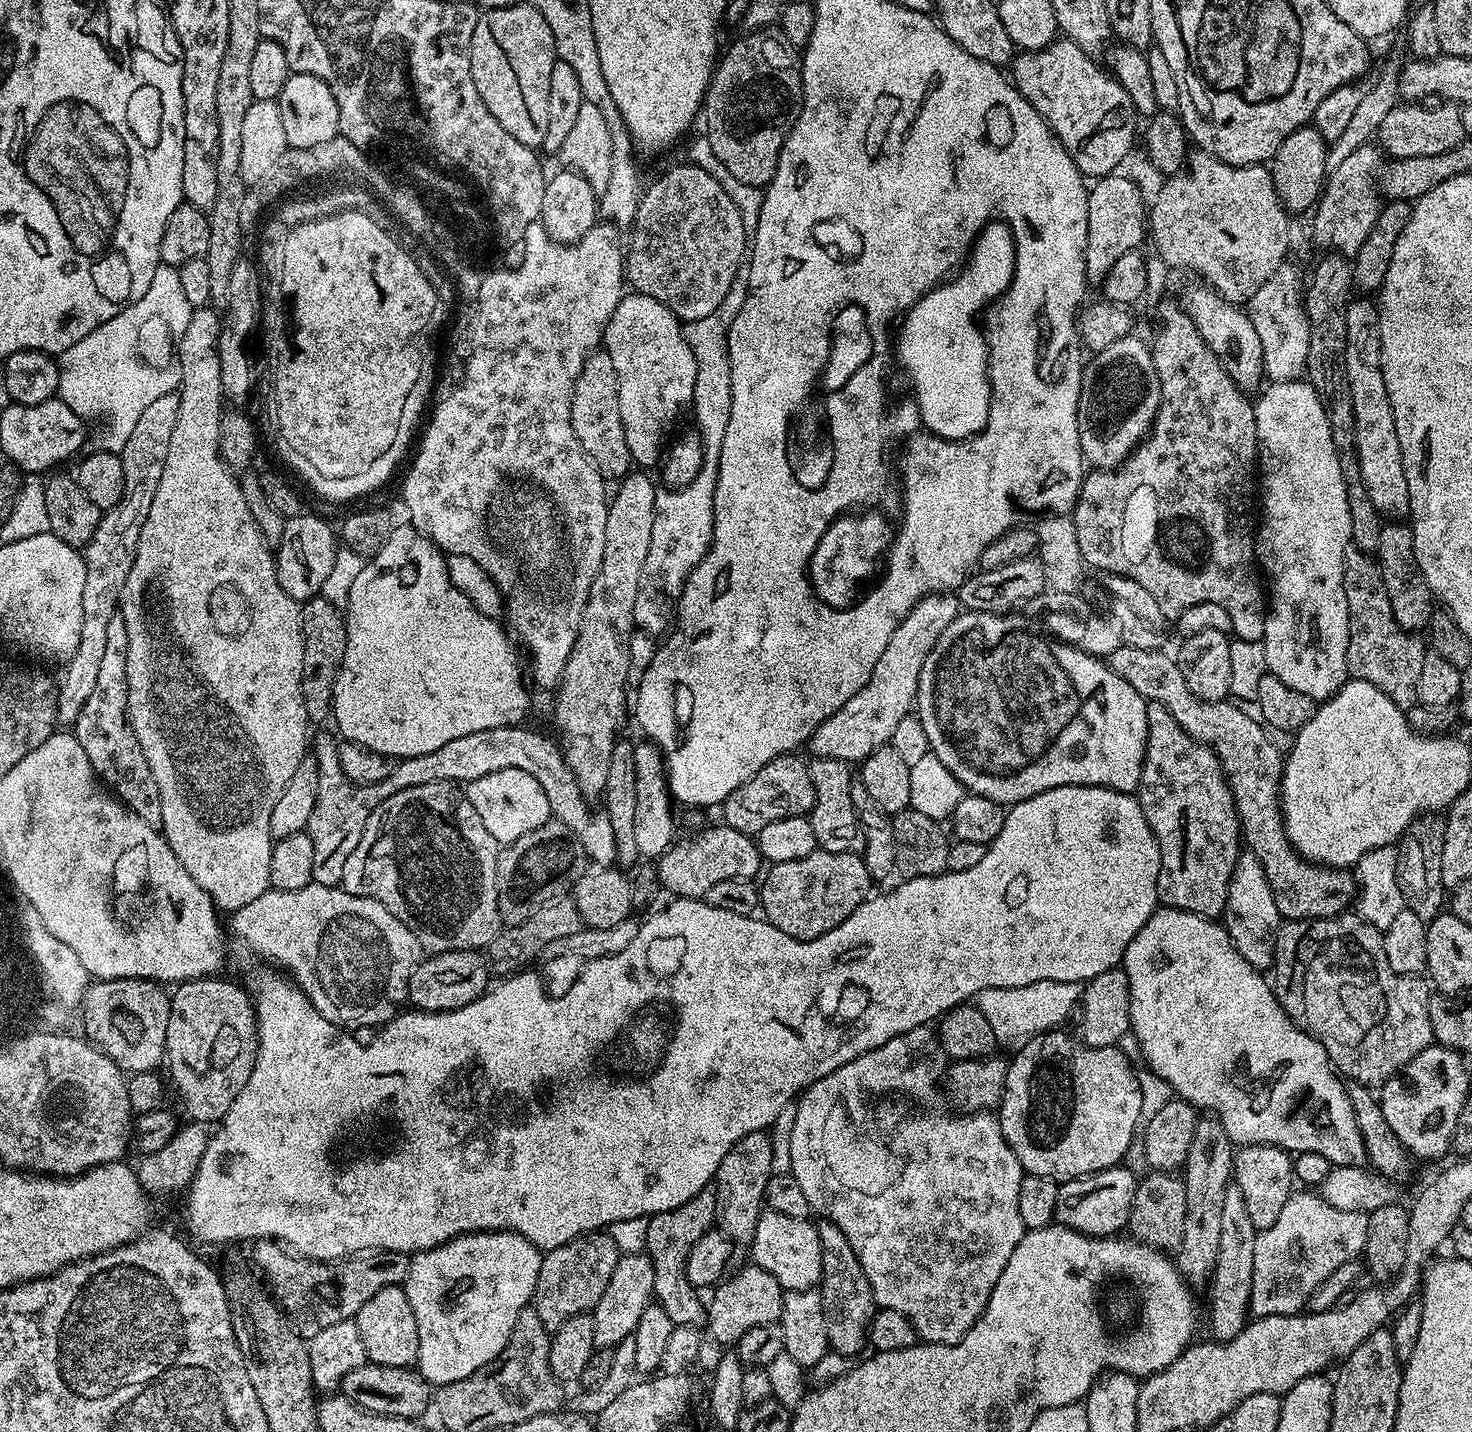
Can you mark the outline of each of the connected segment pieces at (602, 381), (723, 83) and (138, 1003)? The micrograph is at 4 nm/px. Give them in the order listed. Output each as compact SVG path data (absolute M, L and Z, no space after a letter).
M597 350L588 357L587 362L582 366L582 374L574 382L572 391L572 425L574 434L587 454L597 472L605 478L623 478L633 471L632 455L630 446L626 446L626 434L622 430L622 414L618 410L618 398L616 397L616 371L614 362L606 350Z
M775 27L757 28L744 35L748 36L742 37L741 40L734 41L725 52L723 49L722 55L719 57L718 63L712 73L712 83L709 84L706 94L704 95L704 107L702 109L702 124L704 120L704 128L702 128L702 135L710 140L711 149L714 150L719 161L726 166L726 169L734 174L734 178L746 182L746 186L754 186L755 188L763 189L774 178L774 170L778 166L778 158L780 157L782 146L786 142L786 138L790 134L790 130L798 118L800 107L804 104L802 74L800 73L802 56L798 49L787 40L784 33L777 30Z
M96 980L89 983L82 1005L83 1035L98 1041L98 1047L111 1058L121 1072L150 1072L159 1069L165 1059L166 1025L170 1023L171 995L155 980Z

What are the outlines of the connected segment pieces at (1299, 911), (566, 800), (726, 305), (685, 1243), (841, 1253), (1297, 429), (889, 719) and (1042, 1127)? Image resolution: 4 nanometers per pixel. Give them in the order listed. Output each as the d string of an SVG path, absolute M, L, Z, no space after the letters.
M1124 642L1106 657L1106 663L1114 670L1114 674L1126 678L1126 682L1130 682L1130 686L1134 686L1134 690L1138 690L1138 694L1142 694L1145 700L1154 704L1165 704L1172 711L1174 722L1178 722L1178 726L1182 726L1182 730L1186 730L1190 738L1205 744L1216 755L1236 803L1236 816L1240 820L1243 843L1247 851L1252 852L1254 858L1258 858L1258 862L1262 862L1266 870L1266 882L1270 882L1270 890L1274 894L1274 906L1278 906L1281 917L1284 920L1317 920L1341 915L1347 909L1344 907L1348 903L1351 905L1357 895L1357 881L1351 871L1326 868L1305 860L1288 840L1284 832L1284 817L1280 811L1280 779L1284 776L1285 757L1282 752L1280 756L1275 742L1271 740L1273 737L1266 731L1265 725L1253 713L1252 717L1250 713L1243 712L1239 708L1241 707L1239 703L1198 699L1190 690L1190 686L1186 686L1186 678L1182 678L1182 670L1177 666L1175 659L1160 651L1139 648Z
M502 726L478 730L475 734L453 738L451 742L446 742L446 746L430 750L430 754L403 757L399 762L393 763L392 773L377 784L350 782L350 778L342 774L342 762L338 762L340 744L337 737L331 731L320 732L317 736L315 733L310 744L310 755L318 762L318 802L314 802L314 814L310 814L306 829L310 842L314 842L313 881L331 888L342 885L342 870L346 867L346 858L354 854L354 846L358 846L370 814L382 802L386 802L386 798L398 794L398 790L406 790L410 786L426 786L426 782L450 782L467 786L502 768L522 770L530 774L530 778L534 778L538 786L542 786L542 794L546 794L546 802L550 802L552 816L562 821L576 835L578 842L582 842L584 852L593 865L615 865L616 843L610 818L603 810L592 813L592 808L588 805L591 804L589 797L582 794L570 766L564 760L561 745L555 739L552 741L540 732L524 727Z
M742 270L734 278L726 298L718 302L718 310L706 314L706 318L687 321L683 325L684 337L694 354L696 377L691 407L696 408L695 431L704 449L704 461L697 477L689 485L660 490L656 493L654 530L650 530L650 550L646 566L640 575L638 598L634 598L634 622L639 631L653 638L660 638L669 631L674 616L673 601L680 595L688 576L704 560L712 546L714 530L714 490L718 482L718 462L722 454L722 442L726 438L726 426L730 426L732 387L730 386L730 358L728 339L730 326L742 310L748 293L748 274Z
M709 1186L702 1189L698 1194L694 1194L694 1198L690 1198L686 1202L682 1202L682 1206L674 1206L674 1210L666 1210L659 1212L653 1216L647 1217L644 1228L644 1248L643 1251L652 1259L654 1266L654 1296L658 1303L664 1307L666 1314L670 1314L673 1325L677 1324L695 1324L703 1325L706 1320L706 1304L702 1299L701 1293L686 1278L686 1258L690 1254L690 1250L694 1246L694 1242L698 1242L698 1238L702 1238L716 1224L716 1190L715 1187Z
M824 1218L816 1224L822 1242L822 1274L818 1291L822 1297L822 1314L826 1314L826 1338L829 1349L846 1358L859 1357L868 1344L868 1327L878 1311L870 1282L854 1254L854 1246L846 1242L846 1234L831 1220Z
M1298 379L1273 381L1267 386L1254 404L1262 496L1264 492L1264 517L1261 520L1259 517L1254 547L1259 567L1266 573L1270 585L1263 639L1265 662L1267 671L1282 678L1286 686L1299 690L1314 702L1323 702L1336 695L1349 679L1346 646L1350 638L1350 622L1344 589L1344 552L1350 547L1352 535L1346 482L1342 466L1338 466L1336 447L1330 438L1326 410L1311 384Z
M929 594L922 597L910 610L910 614L906 614L904 621L896 627L894 634L890 634L890 642L886 642L886 650L882 650L882 658L878 658L878 666L874 666L870 682L866 682L866 686L862 686L862 690L858 690L858 694L854 694L854 698L850 698L850 702L846 702L846 706L838 710L838 714L830 714L830 718L826 718L826 722L822 722L818 730L814 730L810 741L811 755L863 762L870 754L874 754L874 750L889 743L898 724L913 711L918 694L918 678L922 674L922 662L926 662L930 650L934 650L934 642L942 638L942 630L946 630L946 626L950 626L950 622L954 622L954 618L959 616L961 611L959 599L955 595Z
M1053 1030L1044 1032L1040 1036L1033 1036L1031 1040L1024 1041L1019 1045L1016 1057L1011 1057L1006 1082L1004 1083L1004 1097L1000 1099L998 1109L998 1119L1000 1129L1018 1162L1024 1167L1025 1173L1030 1176L1045 1176L1057 1182L1066 1180L1081 1180L1083 1176L1092 1176L1096 1172L1101 1172L1107 1168L1117 1167L1120 1160L1127 1154L1132 1146L1132 1139L1137 1139L1138 1129L1142 1124L1142 1090L1140 1089L1140 1078L1137 1069L1132 1069L1132 1064L1128 1061L1128 1056L1124 1052L1119 1052L1119 1047L1092 1048L1089 1044L1081 1042L1075 1035L1067 1036L1064 1030Z

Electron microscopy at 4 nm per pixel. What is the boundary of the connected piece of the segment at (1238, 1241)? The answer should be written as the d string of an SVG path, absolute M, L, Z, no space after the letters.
M1235 1182L1228 1185L1226 1202L1222 1202L1218 1258L1210 1277L1212 1305L1208 1308L1208 1324L1212 1327L1211 1339L1216 1342L1232 1340L1250 1319L1248 1307L1254 1278L1254 1242L1256 1227L1250 1222L1250 1214L1242 1198L1242 1190Z

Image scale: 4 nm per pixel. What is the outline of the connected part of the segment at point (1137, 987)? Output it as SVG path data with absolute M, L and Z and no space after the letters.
M1157 907L1152 917L1134 934L1134 942L1126 946L1122 967L1128 985L1130 986L1130 1018L1132 1019L1131 1035L1136 1035L1140 1043L1140 1052L1144 1055L1147 1071L1158 1074L1171 1086L1173 1093L1179 1099L1185 1100L1197 1110L1209 1108L1211 1115L1226 1130L1226 1134L1232 1140L1233 1145L1243 1146L1246 1144L1269 1144L1275 1148L1282 1148L1289 1154L1309 1152L1310 1154L1322 1154L1334 1166L1345 1168L1346 1166L1360 1166L1365 1163L1364 1143L1362 1134L1358 1130L1358 1124L1354 1118L1352 1103L1348 1097L1345 1081L1341 1079L1331 1060L1328 1059L1326 1050L1305 1029L1300 1028L1282 1010L1278 1002L1273 985L1263 980L1261 969L1250 966L1242 954L1232 945L1232 939L1223 923L1215 919L1199 916L1186 910L1177 908Z

